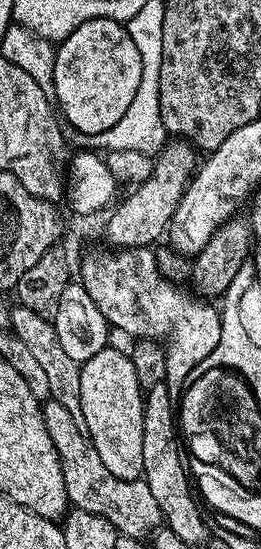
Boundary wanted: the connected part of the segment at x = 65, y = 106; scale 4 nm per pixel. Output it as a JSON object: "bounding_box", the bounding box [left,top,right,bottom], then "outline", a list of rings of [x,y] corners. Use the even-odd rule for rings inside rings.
{"bounding_box":[52,18,145,136],"outline":[[[91,18],[91,22],[83,22],[83,26],[60,41],[56,49],[52,95],[64,123],[68,127],[70,124],[81,136],[110,132],[115,122],[127,114],[127,106],[131,106],[135,90],[139,90],[139,78],[145,65],[143,49],[126,25],[111,18]]]}

